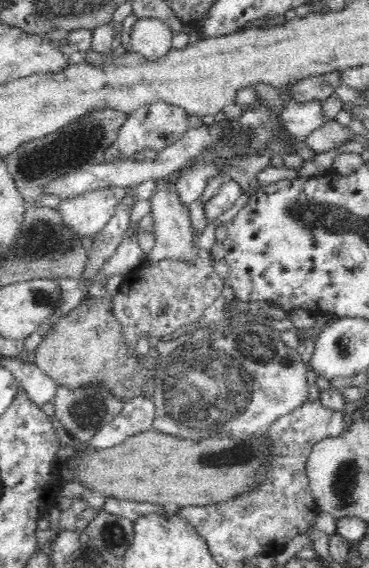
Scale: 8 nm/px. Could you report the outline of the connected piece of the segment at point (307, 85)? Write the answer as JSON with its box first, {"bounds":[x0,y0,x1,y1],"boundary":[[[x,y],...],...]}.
{"bounds":[295,70,341,101],"boundary":[[[341,70],[301,79],[295,84],[295,99],[311,101],[320,97],[321,100],[325,100],[333,95],[335,88],[341,86],[341,83]]]}

